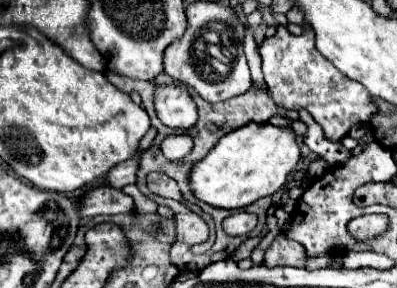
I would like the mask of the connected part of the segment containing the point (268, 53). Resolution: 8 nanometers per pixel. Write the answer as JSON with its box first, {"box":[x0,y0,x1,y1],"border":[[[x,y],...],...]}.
{"box":[260,27,378,141],"border":[[[278,27],[278,33],[274,37],[266,37],[260,45],[260,55],[264,81],[274,101],[288,111],[306,109],[330,141],[338,141],[348,135],[350,127],[356,123],[370,123],[372,115],[378,111],[364,85],[350,81],[316,51],[312,29],[292,35],[286,27]]]}

